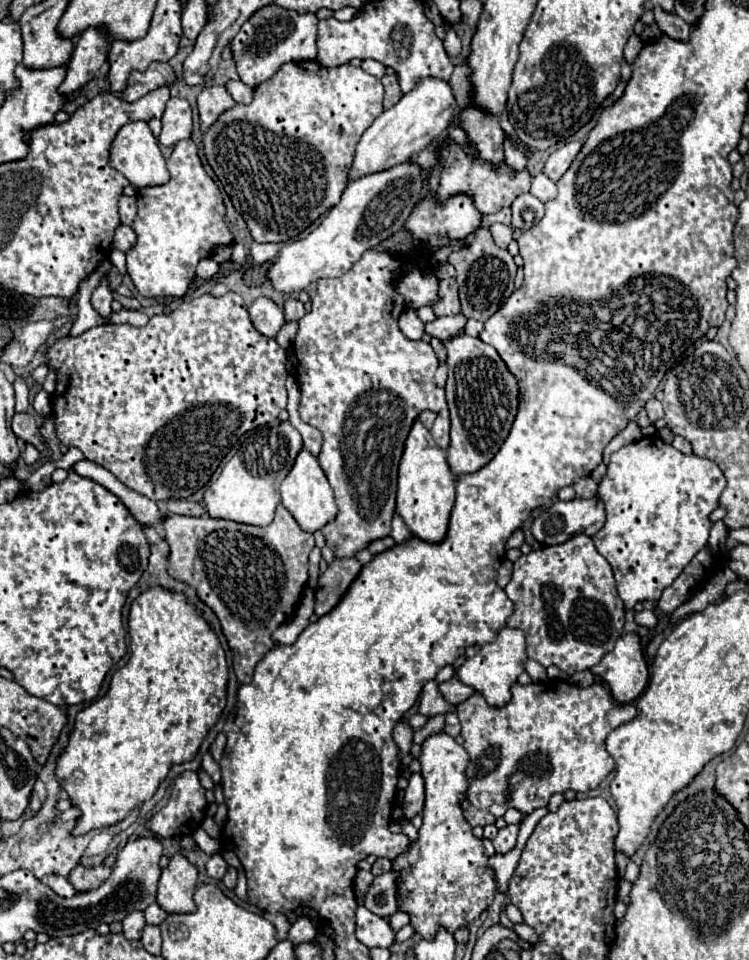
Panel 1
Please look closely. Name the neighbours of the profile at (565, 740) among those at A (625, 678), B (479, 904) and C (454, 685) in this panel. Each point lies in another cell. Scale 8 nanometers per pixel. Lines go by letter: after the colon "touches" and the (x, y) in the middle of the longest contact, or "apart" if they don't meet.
A: touches (612, 694)
B: touches (466, 769)
C: touches (466, 698)

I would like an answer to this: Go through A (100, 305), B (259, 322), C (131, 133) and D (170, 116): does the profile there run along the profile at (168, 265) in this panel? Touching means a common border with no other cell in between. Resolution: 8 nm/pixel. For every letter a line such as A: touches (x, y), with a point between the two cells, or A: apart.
A: apart
B: apart
C: touches (159, 184)
D: touches (181, 140)

